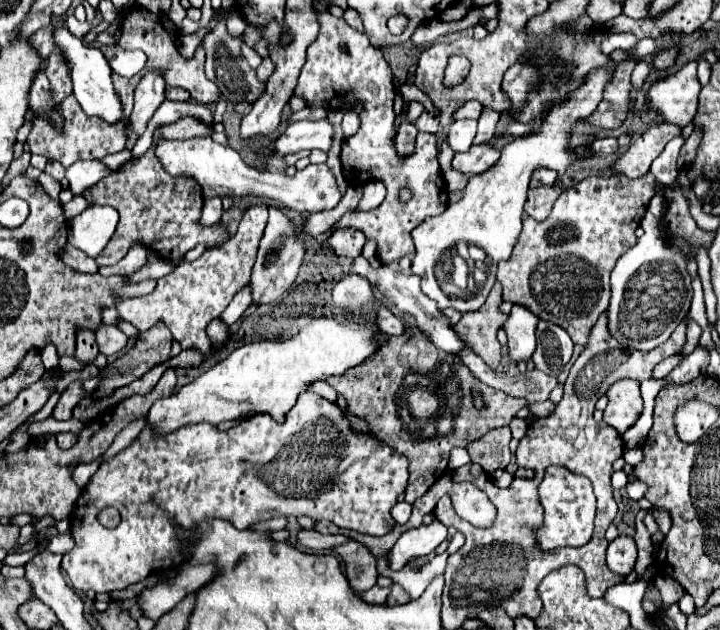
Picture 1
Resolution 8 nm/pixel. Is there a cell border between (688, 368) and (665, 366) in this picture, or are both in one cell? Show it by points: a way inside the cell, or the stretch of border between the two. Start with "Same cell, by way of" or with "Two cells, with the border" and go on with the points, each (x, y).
Two cells, with the border (664, 379), (683, 360), (683, 357)

